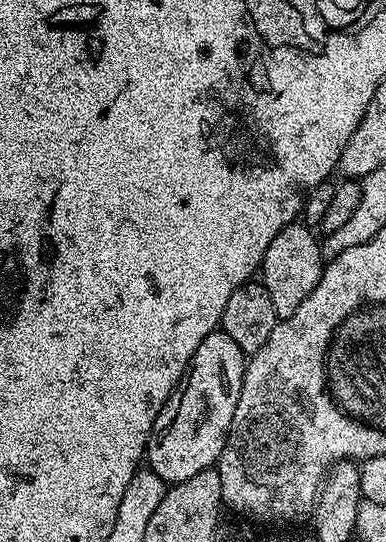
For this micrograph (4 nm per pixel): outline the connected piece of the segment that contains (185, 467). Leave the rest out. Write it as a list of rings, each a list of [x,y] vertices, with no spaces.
[[[212,332],[199,342],[199,350],[195,350],[188,370],[170,394],[159,418],[155,418],[149,445],[145,448],[144,459],[148,467],[159,474],[166,485],[187,482],[187,478],[199,474],[199,470],[216,465],[229,437],[235,406],[239,406],[246,363],[246,352],[239,350],[239,346],[235,346],[235,341],[225,332]]]

